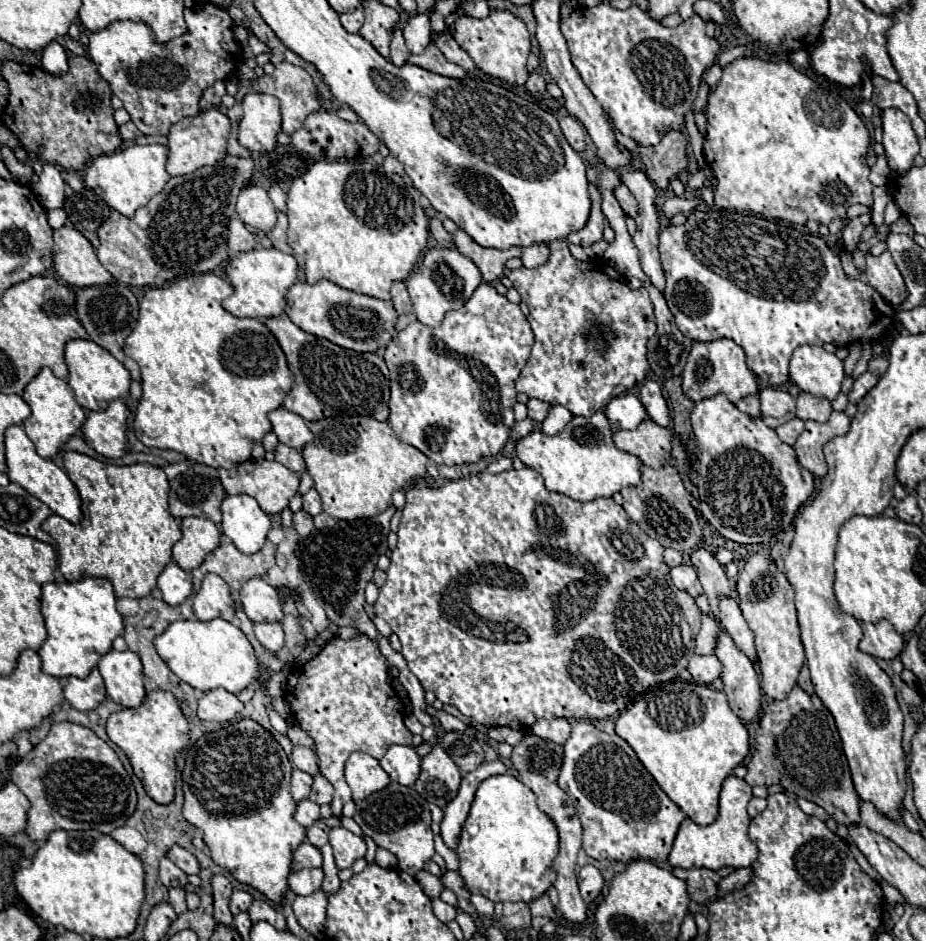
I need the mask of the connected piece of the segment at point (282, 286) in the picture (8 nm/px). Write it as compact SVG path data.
M260 247L232 257L226 265L226 275L234 285L234 295L222 301L224 309L228 309L236 317L270 319L284 315L286 293L296 283L298 277L298 261L294 259L294 255L282 253L280 249Z

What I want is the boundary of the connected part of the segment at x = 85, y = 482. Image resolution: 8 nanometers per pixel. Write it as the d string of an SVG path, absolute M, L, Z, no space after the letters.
M66 451L64 467L68 477L80 491L82 497L82 513L84 519L74 525L60 515L50 515L42 529L54 537L58 545L58 569L66 577L66 581L80 581L84 577L106 577L114 585L116 597L146 597L156 587L156 579L162 569L172 561L172 545L182 537L180 523L172 517L168 509L168 493L170 483L166 473L160 467L148 463L136 465L108 465L94 457Z

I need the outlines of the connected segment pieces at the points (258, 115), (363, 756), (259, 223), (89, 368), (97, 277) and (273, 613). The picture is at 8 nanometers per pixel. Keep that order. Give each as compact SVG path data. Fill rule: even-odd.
M248 93L242 101L244 117L238 141L252 153L270 153L280 133L280 101L266 93Z
M352 753L346 761L346 783L352 789L352 801L358 803L384 789L390 783L390 777L380 767L378 759L370 757L368 753Z
M248 185L240 191L236 213L246 225L256 227L264 233L272 231L276 225L276 207L270 201L268 193L256 185Z
M86 339L68 341L66 363L68 363L68 369L70 369L68 383L70 383L70 387L76 395L76 401L82 409L102 411L102 409L108 407L110 401L122 399L122 397L128 395L128 389L130 389L130 383L132 383L130 373L124 369L124 365L120 361L116 361L106 349L102 349L94 341L86 341Z
M64 225L54 231L54 241L54 269L64 283L72 287L94 287L114 281L114 277L98 261L90 241L80 231Z
M262 577L248 579L240 589L240 601L244 613L250 617L250 621L282 621L282 597L276 587L268 585Z

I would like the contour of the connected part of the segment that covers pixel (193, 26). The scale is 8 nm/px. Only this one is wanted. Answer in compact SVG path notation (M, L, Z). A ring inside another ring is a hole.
M196 3L190 9L184 9L184 21L188 31L168 43L158 43L154 31L146 23L134 21L116 21L106 29L90 35L88 55L96 63L100 75L110 83L112 93L118 95L124 103L124 109L130 113L132 123L144 135L168 135L170 127L184 117L194 117L200 113L200 97L204 89L212 87L216 81L226 81L234 77L240 61L242 49L234 37L234 21L226 9L216 7L214 3Z

